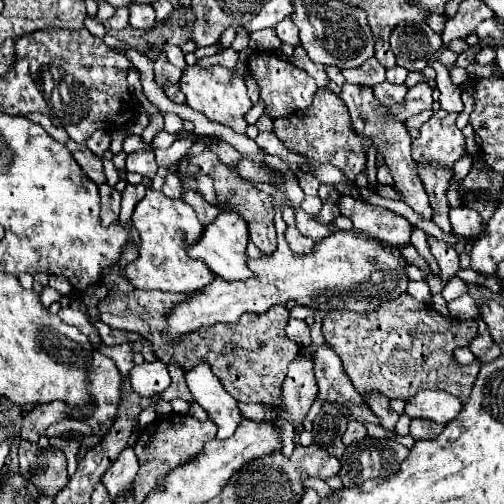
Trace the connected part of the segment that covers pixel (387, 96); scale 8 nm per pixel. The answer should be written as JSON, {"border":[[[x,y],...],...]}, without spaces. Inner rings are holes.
{"border":[[[381,82],[377,86],[373,86],[373,92],[377,96],[377,100],[381,104],[389,104],[389,106],[397,106],[397,104],[405,104],[405,96],[407,96],[407,86],[405,84],[391,84],[391,82]]]}

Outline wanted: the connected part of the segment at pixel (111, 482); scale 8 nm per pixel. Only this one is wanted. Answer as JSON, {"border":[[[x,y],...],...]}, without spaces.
{"border":[[[127,446],[101,478],[101,482],[107,486],[107,492],[111,494],[113,500],[119,496],[119,490],[123,490],[123,486],[133,484],[137,470],[139,470],[139,464],[137,464],[133,446]]]}

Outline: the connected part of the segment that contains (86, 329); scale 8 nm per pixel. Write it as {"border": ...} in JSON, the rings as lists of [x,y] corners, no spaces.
{"border":[[[61,308],[57,316],[59,316],[65,324],[71,324],[71,326],[79,328],[79,330],[81,330],[89,340],[91,340],[91,344],[93,344],[95,348],[101,344],[101,340],[99,340],[99,336],[97,336],[95,328],[91,326],[91,322],[85,318],[85,314],[83,314],[83,312],[73,310],[73,308]]]}

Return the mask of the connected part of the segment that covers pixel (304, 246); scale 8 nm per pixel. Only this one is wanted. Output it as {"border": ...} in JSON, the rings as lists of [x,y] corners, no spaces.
{"border":[[[289,226],[289,228],[287,228],[287,232],[285,232],[285,236],[287,236],[287,242],[289,242],[291,250],[295,250],[295,252],[299,252],[299,254],[303,254],[303,252],[311,250],[311,246],[315,244],[311,238],[303,236],[295,226]]]}

